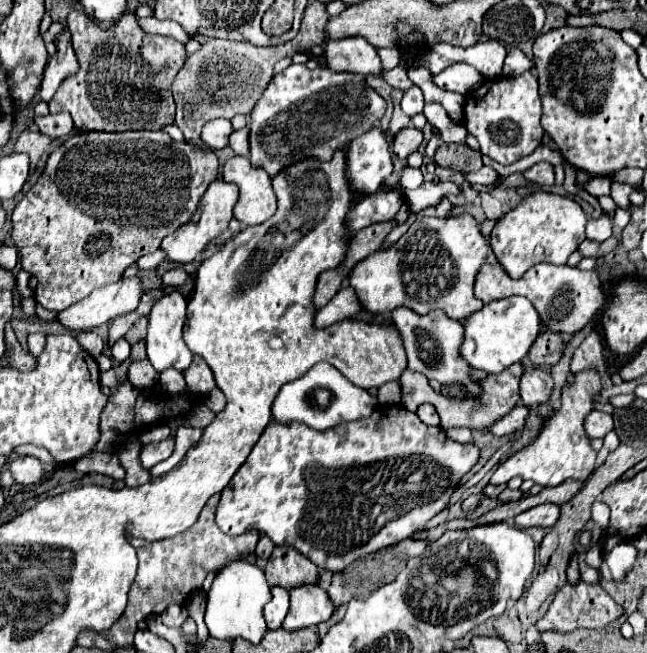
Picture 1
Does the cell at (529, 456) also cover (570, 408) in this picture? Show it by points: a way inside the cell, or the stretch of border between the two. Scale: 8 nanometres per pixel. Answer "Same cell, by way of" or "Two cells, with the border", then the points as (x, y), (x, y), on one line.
Same cell, by way of (547, 453)

